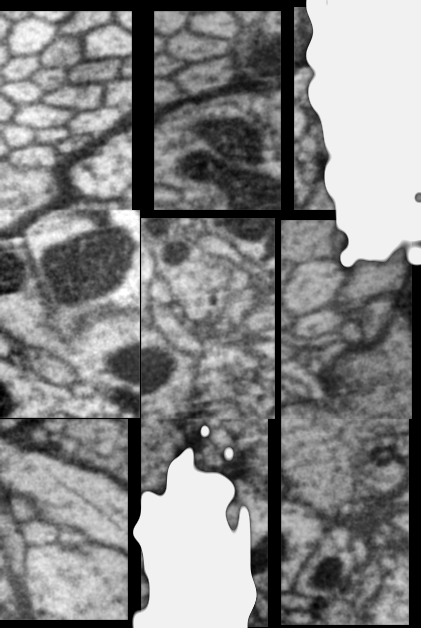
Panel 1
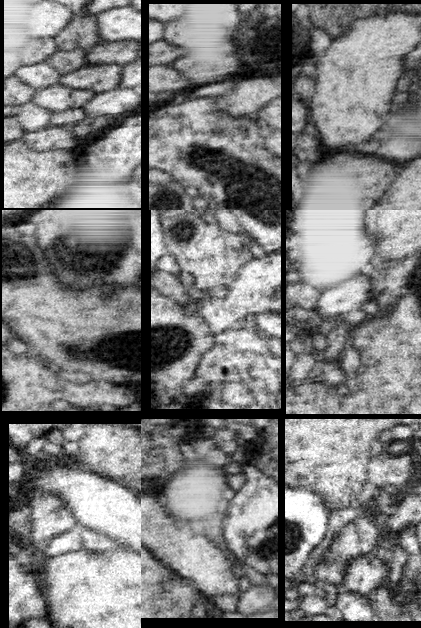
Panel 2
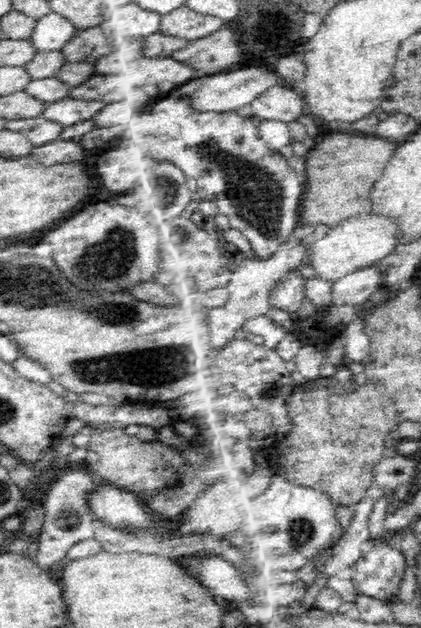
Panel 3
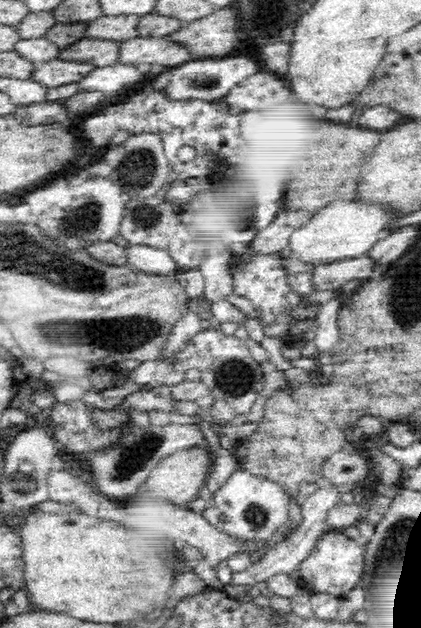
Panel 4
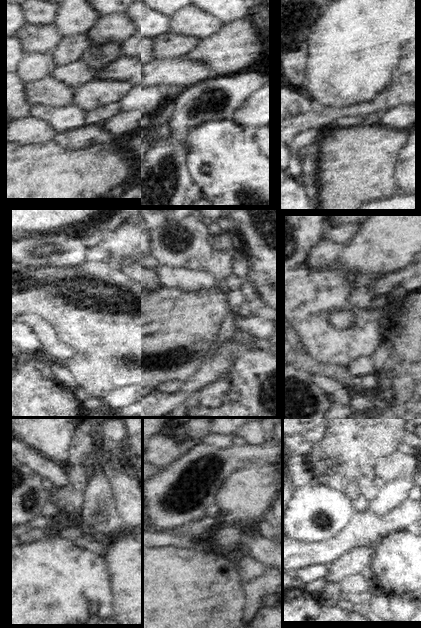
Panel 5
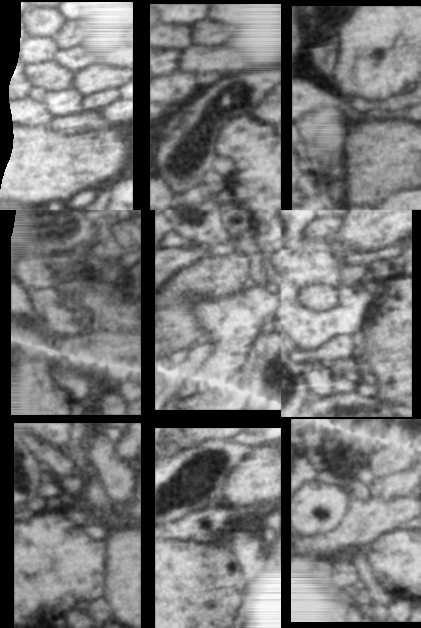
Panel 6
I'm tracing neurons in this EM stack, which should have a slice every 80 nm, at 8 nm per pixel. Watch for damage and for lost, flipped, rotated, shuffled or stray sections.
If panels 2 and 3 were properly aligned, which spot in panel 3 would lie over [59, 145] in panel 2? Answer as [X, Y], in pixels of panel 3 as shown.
[62, 160]

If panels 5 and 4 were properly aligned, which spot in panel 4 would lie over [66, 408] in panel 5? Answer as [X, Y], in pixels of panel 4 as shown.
[1, 371]

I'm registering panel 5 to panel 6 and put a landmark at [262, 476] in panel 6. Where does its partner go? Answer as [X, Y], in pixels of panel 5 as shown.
[255, 479]

